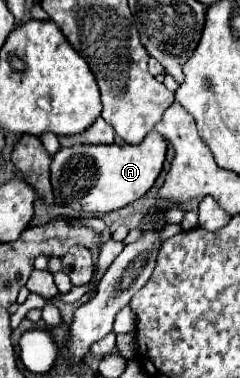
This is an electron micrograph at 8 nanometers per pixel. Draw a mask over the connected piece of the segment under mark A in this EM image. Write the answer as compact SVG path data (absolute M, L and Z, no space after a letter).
M151 131L139 145L77 145L59 149L51 163L51 185L61 207L87 213L109 213L143 197L159 177L167 155L167 143Z

